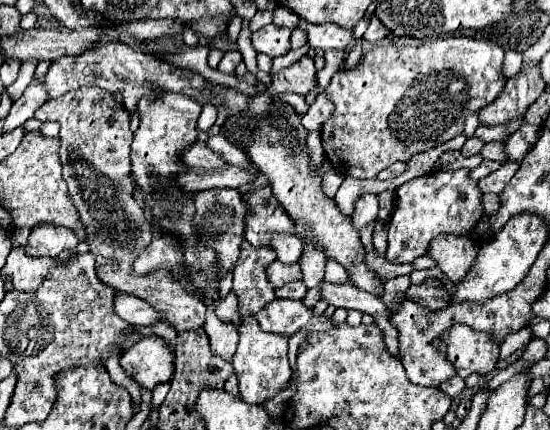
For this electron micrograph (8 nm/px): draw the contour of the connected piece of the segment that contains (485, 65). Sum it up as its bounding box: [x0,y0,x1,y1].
[321,37,507,179]

